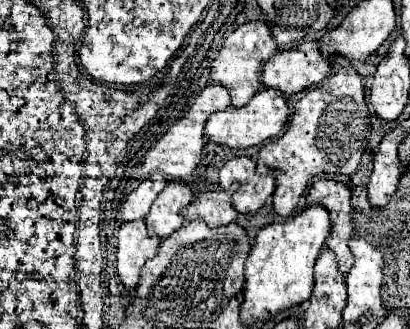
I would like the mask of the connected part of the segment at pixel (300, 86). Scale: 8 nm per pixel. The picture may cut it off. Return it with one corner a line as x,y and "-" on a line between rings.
319,41
301,43
293,49
279,51
263,67
261,83
281,89
283,93
299,93
321,83
333,65
333,57
321,55

